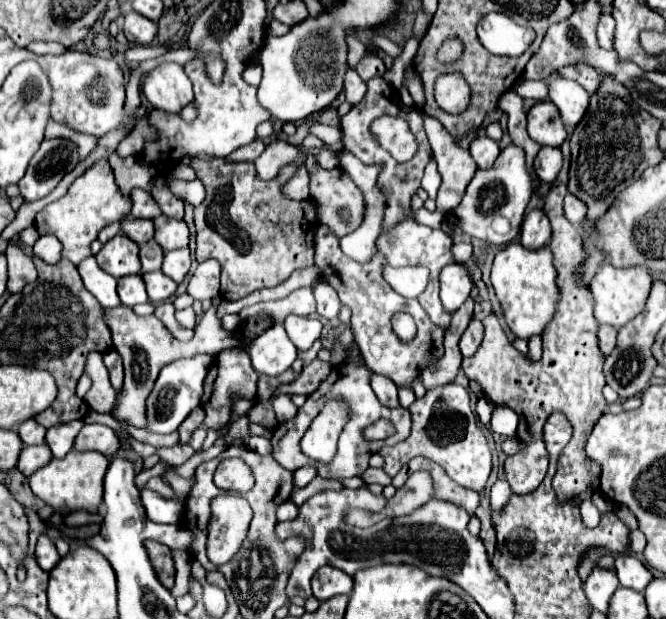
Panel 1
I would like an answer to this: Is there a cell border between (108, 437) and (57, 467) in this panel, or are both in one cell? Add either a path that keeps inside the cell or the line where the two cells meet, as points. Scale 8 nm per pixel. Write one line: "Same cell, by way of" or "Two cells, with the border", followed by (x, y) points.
Two cells, with the border (73, 449), (79, 450), (80, 452), (101, 452), (102, 454), (104, 454), (104, 456), (108, 457)

